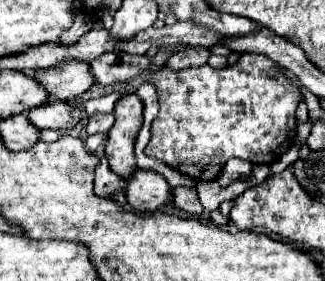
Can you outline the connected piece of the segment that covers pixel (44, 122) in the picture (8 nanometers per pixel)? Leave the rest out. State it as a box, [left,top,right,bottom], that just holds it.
[28,101,80,129]

